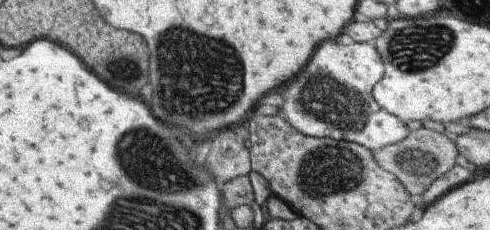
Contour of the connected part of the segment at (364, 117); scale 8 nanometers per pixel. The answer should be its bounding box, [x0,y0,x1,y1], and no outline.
[280,41,412,152]

